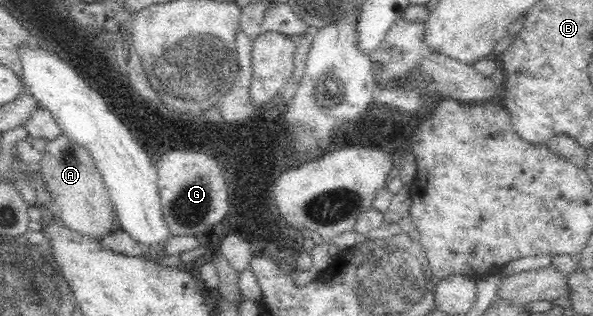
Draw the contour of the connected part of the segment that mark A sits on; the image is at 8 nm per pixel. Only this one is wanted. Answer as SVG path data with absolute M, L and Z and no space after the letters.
M61 134L47 141L45 154L38 166L45 179L47 193L51 195L53 209L63 221L63 227L91 238L106 237L117 229L114 207L111 205L103 177L91 153L84 146L79 146Z

